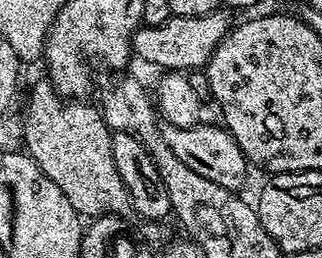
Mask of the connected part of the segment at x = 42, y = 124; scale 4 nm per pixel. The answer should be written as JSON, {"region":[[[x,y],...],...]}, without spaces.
{"region":[[[50,81],[35,83],[27,95],[27,104],[23,107],[23,143],[26,154],[33,162],[57,185],[65,197],[69,199],[73,209],[83,217],[98,217],[100,215],[132,214],[131,194],[125,189],[125,181],[121,181],[121,173],[117,173],[117,165],[113,161],[113,134],[103,120],[103,112],[98,106],[90,107],[87,101],[68,101],[56,91]]]}

